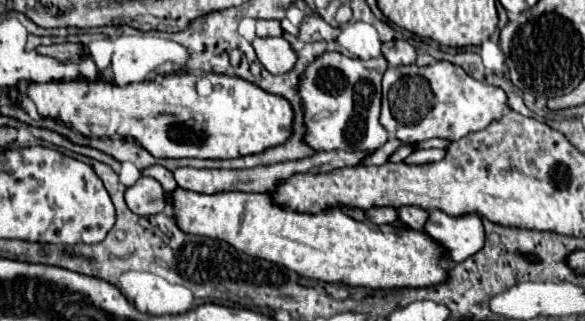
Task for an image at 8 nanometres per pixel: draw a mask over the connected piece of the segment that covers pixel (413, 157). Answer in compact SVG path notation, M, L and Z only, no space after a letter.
M414 150L404 162L406 164L414 164L414 166L418 166L418 164L432 164L432 162L442 160L444 154L446 154L444 150Z

